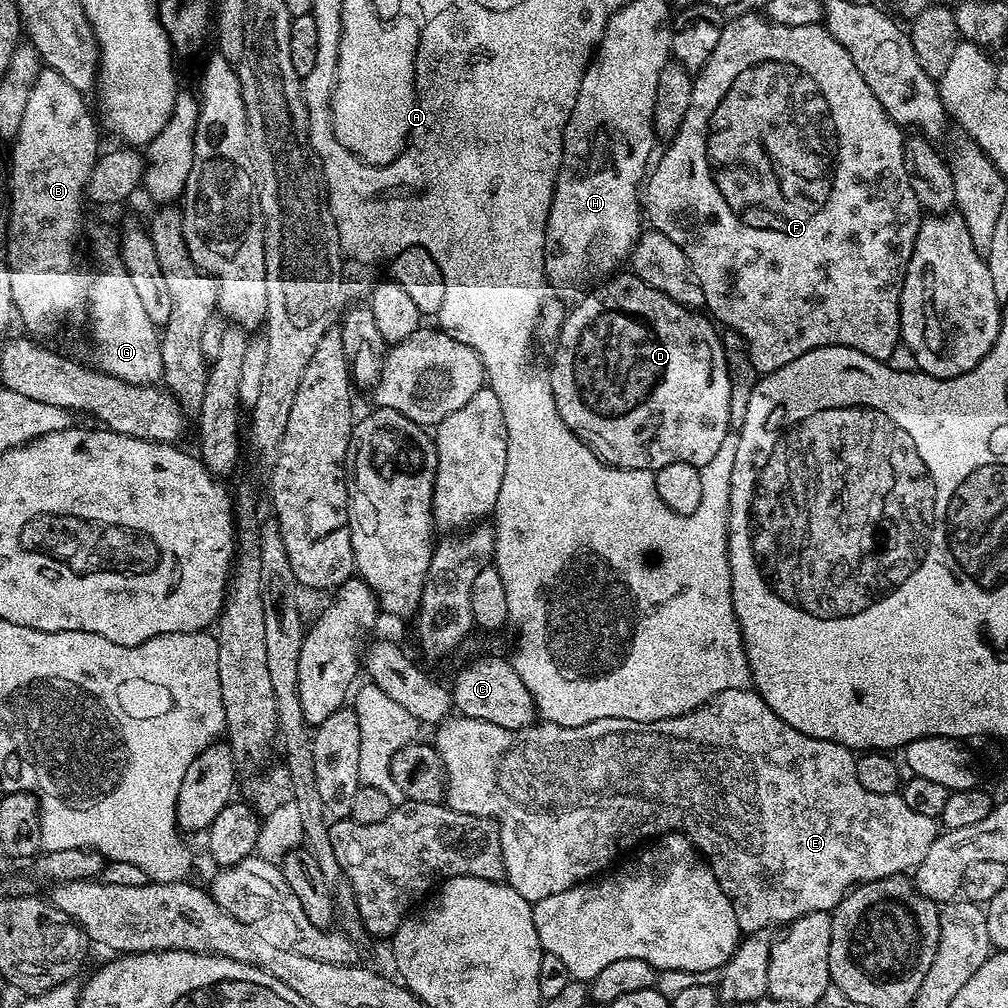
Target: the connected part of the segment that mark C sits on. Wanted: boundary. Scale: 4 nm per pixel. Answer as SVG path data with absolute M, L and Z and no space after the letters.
M484 656L473 664L468 664L450 684L455 711L462 716L478 718L482 722L494 722L494 726L506 726L506 730L517 732L520 728L530 728L537 723L536 700L526 690L526 682L518 678L511 659L498 660L494 656Z

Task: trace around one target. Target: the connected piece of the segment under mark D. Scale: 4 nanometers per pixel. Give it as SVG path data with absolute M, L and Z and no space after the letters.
M627 274L616 276L605 282L601 288L596 288L576 309L569 311L560 327L560 334L555 341L556 353L552 356L552 368L548 372L548 381L552 387L552 397L556 403L562 422L582 443L588 445L605 464L613 468L642 468L659 470L674 462L686 462L694 467L703 469L718 449L722 446L722 438L729 432L730 422L730 374L726 370L724 347L720 341L721 333L716 332L717 325L707 315L672 301L666 294L647 285L642 278Z

